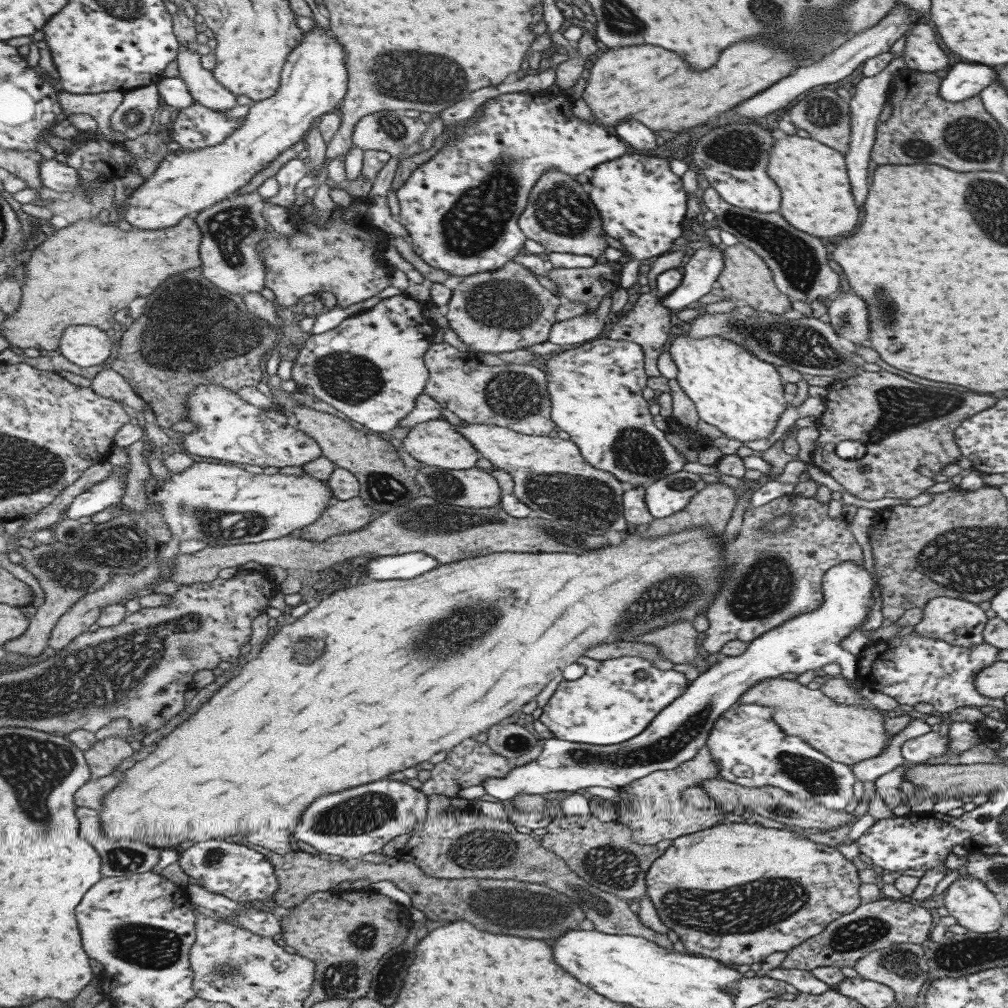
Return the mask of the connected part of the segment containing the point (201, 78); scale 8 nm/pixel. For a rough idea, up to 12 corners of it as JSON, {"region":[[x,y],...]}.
{"region":[[180,45],[180,77],[195,101],[218,111],[237,106],[235,93]]}

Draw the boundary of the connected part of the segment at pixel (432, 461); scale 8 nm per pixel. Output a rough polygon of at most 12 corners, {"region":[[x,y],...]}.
{"region":[[441,418],[414,424],[402,439],[421,464],[456,471],[481,457]]}

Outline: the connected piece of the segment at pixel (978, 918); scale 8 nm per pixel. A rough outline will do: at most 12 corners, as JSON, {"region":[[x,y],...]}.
{"region":[[963,873],[946,887],[948,914],[967,931],[996,931],[994,892]]}

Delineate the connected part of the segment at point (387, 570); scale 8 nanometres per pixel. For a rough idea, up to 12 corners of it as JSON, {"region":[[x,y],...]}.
{"region":[[422,552],[367,558],[373,580],[415,578],[437,566]]}

